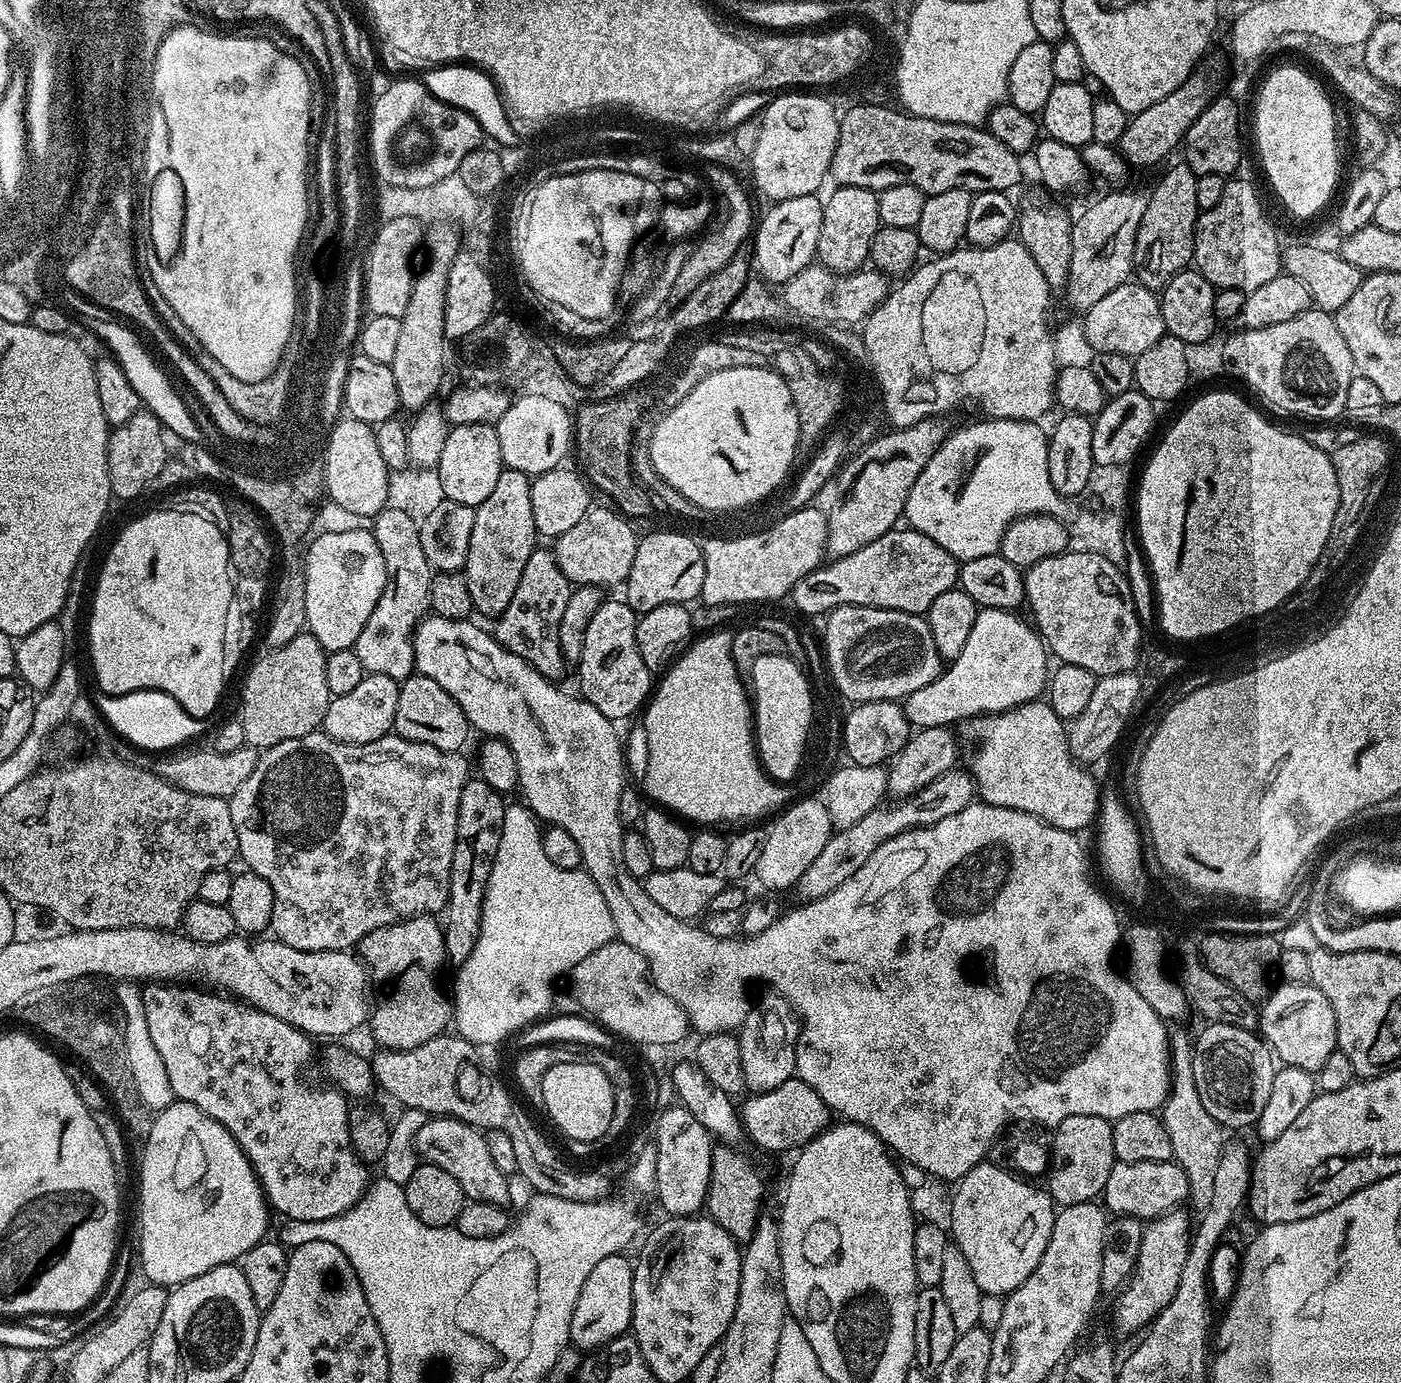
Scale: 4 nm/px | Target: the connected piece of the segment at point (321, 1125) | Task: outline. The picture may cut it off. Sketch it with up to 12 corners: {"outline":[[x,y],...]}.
{"outline":[[152,982],[175,1099],[226,1126],[285,1221],[364,1197],[349,1097],[313,1037]]}

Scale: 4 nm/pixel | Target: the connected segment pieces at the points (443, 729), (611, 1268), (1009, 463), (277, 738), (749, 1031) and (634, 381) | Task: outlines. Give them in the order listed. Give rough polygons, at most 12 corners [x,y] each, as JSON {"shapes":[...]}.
{"shapes":[[[400,681],[397,736],[460,752],[470,725],[434,682]],[[607,1256],[590,1270],[570,1344],[591,1354],[634,1319],[634,1267]],[[980,418],[941,442],[903,519],[958,562],[1049,511],[1048,436]],[[305,630],[265,651],[240,692],[247,747],[324,723],[329,653]],[[762,1000],[737,1033],[745,1087],[776,1089],[796,1070],[800,1023]],[[745,242],[694,294],[679,301],[672,324],[624,356],[612,376],[584,387],[611,398],[643,385],[672,333],[723,317],[754,268]]]}

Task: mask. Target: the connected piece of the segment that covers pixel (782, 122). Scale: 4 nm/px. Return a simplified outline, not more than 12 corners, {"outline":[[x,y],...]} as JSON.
{"outline":[[780,94],[750,177],[768,202],[819,193],[838,146],[827,95]]}

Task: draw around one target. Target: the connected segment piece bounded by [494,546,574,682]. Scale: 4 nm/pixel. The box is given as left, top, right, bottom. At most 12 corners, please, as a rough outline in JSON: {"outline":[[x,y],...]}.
{"outline":[[537,546],[494,635],[553,682],[573,585]]}

